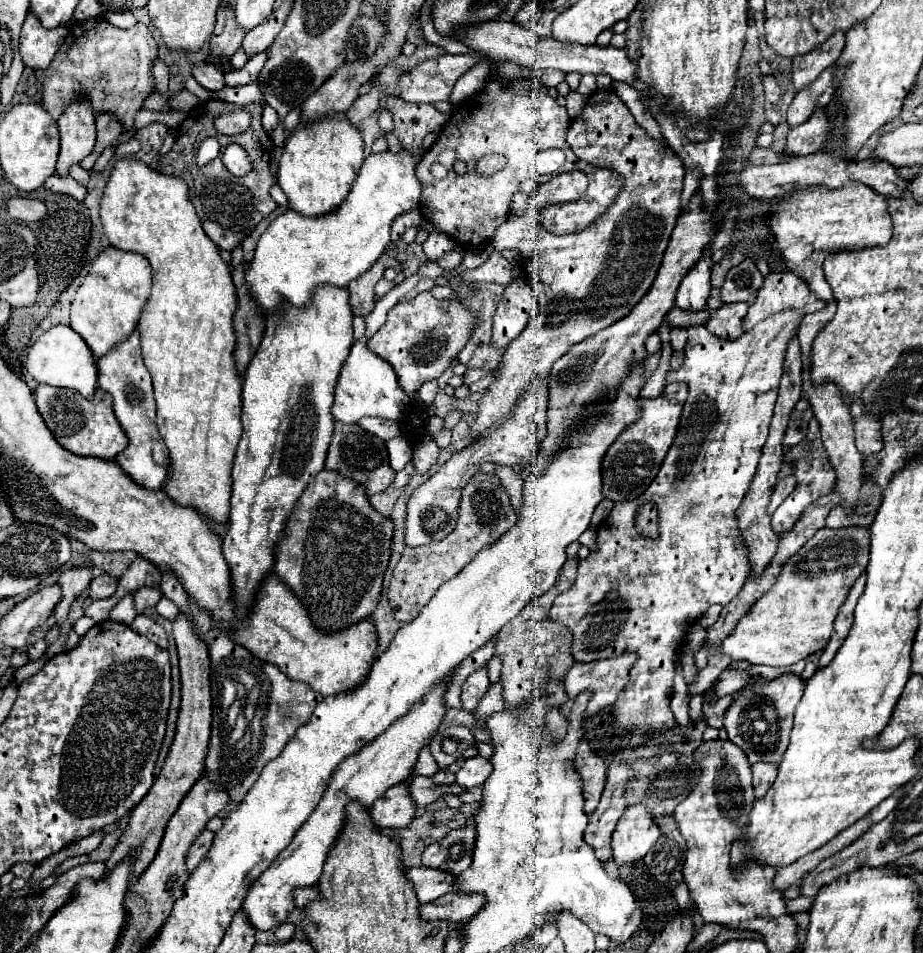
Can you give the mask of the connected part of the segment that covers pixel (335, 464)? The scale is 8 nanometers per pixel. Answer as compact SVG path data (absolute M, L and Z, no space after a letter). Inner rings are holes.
M336 424L334 436L328 448L326 470L338 472L342 478L352 478L358 486L362 486L368 492L368 496L384 492L396 476L388 464L388 452L386 452L384 440L368 434L358 424Z

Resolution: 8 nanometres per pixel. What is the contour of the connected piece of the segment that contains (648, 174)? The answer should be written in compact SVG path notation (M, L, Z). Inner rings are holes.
M596 90L588 96L586 106L582 114L572 120L566 142L570 144L572 152L586 160L592 166L606 166L616 170L626 178L626 186L618 196L618 204L610 208L598 222L588 226L582 232L568 234L568 236L552 236L546 232L540 224L530 224L528 214L526 216L508 216L506 224L502 224L492 240L492 246L502 252L502 248L514 248L520 250L522 258L530 262L536 270L526 270L526 280L530 280L534 294L540 302L540 314L528 322L524 332L512 340L502 352L502 360L498 366L496 380L488 386L488 390L482 394L482 400L478 404L478 414L474 422L470 424L470 440L468 446L474 444L480 436L484 436L488 430L502 426L510 416L514 414L516 402L522 398L526 388L536 382L538 378L544 378L550 374L550 368L554 362L564 356L572 344L582 342L588 336L594 336L596 332L608 328L622 316L630 312L630 308L636 306L636 302L646 294L650 284L654 282L654 276L658 272L658 264L662 262L662 252L666 250L666 244L670 240L670 232L676 224L676 218L680 214L680 194L682 194L682 182L684 182L684 168L682 160L674 156L672 150L664 150L656 140L652 140L644 128L638 128L634 122L634 116L626 108L626 104L612 92L612 90Z

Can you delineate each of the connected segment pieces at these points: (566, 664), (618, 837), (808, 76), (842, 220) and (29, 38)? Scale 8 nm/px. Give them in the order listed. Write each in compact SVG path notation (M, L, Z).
M568 560L562 566L562 572L558 574L558 580L546 596L540 596L538 600L530 600L530 604L520 612L518 618L510 620L502 632L496 634L496 656L502 660L502 690L504 690L504 706L508 712L522 708L526 702L532 700L534 690L534 676L560 680L568 674L574 660L570 656L570 634L560 624L554 624L548 618L550 606L558 594L568 590L576 580L576 564L578 560Z
M630 806L612 836L612 856L618 866L640 862L658 840L660 830L644 806Z
M838 32L838 36L830 36L830 40L826 40L826 44L822 44L822 46L818 46L814 52L810 52L806 56L796 56L800 60L792 60L794 90L796 92L804 90L810 82L814 82L818 78L818 74L822 74L822 70L832 66L834 60L838 60L838 56L842 52L842 44L844 44L844 34Z
M844 184L838 190L812 188L794 194L772 210L770 228L778 240L786 266L802 278L810 292L826 302L826 308L802 318L798 328L798 340L802 344L804 364L810 364L810 344L814 336L832 320L836 302L832 292L824 290L822 264L828 254L834 252L860 252L868 248L884 248L892 238L892 224L888 214L888 198L866 188L864 184Z
M28 12L22 26L22 36L20 36L20 54L24 64L32 70L48 68L66 34L68 34L66 26L48 30L42 26L38 16Z

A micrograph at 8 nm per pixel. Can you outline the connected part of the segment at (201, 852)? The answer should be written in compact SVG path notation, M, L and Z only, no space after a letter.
M204 830L204 832L198 836L198 840L190 846L188 858L186 858L186 866L188 866L190 872L192 872L196 866L200 866L202 860L206 860L206 854L208 854L208 850L212 848L212 842L214 842L214 832Z

